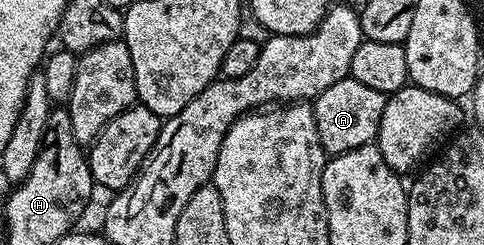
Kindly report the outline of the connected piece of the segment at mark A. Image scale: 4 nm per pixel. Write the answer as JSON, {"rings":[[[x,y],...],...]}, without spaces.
{"rings":[[[351,78],[334,82],[330,90],[322,90],[322,94],[316,97],[312,104],[312,109],[314,122],[318,126],[318,138],[322,142],[325,153],[337,156],[363,144],[373,143],[387,101],[388,96],[385,93],[370,90],[370,86],[362,86],[362,82]]]}

